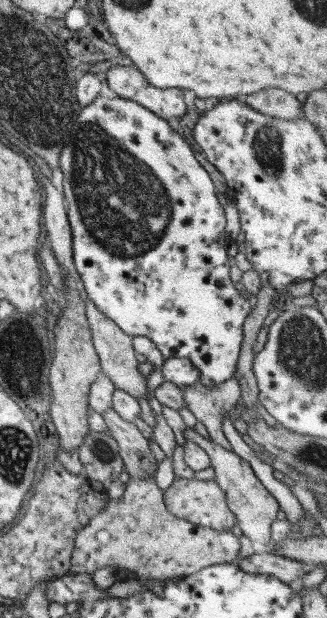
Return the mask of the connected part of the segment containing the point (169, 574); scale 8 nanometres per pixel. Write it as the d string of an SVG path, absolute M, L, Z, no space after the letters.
M154 477L130 478L120 499L107 499L101 511L94 514L82 529L76 532L74 547L70 556L68 574L92 574L99 568L115 566L121 570L131 570L136 576L147 579L171 579L193 574L202 568L219 563L231 563L238 556L238 538L230 529L213 530L186 520L175 518L164 505L162 492L154 483Z

